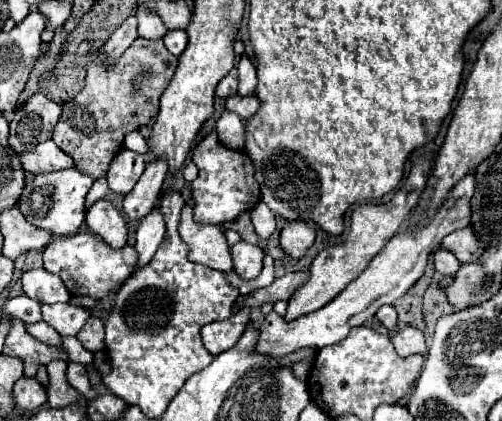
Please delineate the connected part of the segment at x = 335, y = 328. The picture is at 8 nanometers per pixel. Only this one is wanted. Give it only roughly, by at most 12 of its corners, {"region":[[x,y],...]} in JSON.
{"region":[[475,180],[427,226],[399,232],[335,300],[285,322],[269,312],[257,354],[323,348],[373,320],[423,276],[443,236],[471,224]]}

